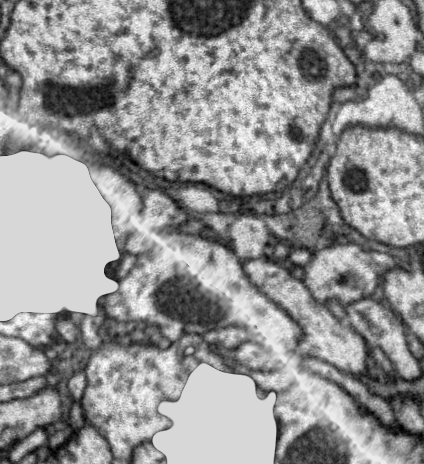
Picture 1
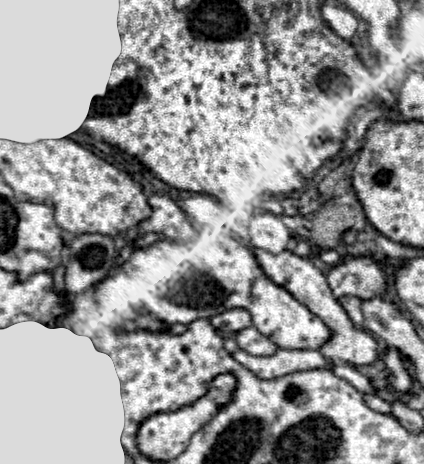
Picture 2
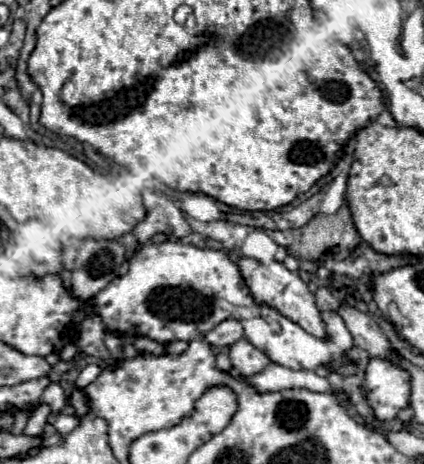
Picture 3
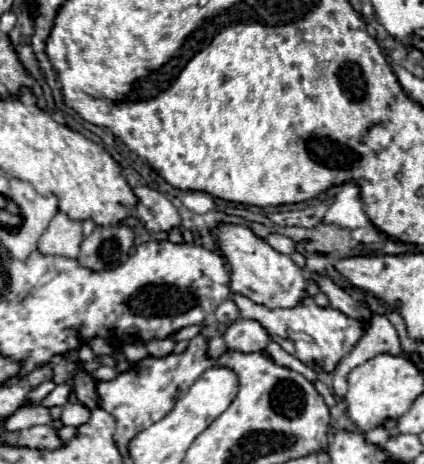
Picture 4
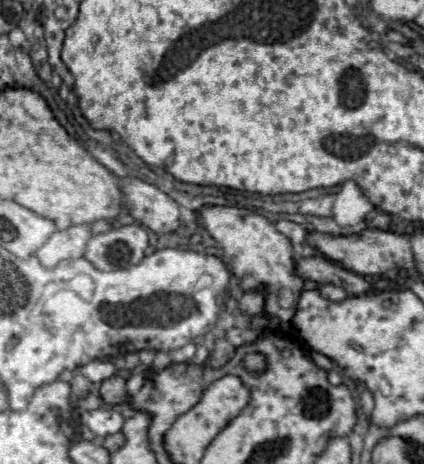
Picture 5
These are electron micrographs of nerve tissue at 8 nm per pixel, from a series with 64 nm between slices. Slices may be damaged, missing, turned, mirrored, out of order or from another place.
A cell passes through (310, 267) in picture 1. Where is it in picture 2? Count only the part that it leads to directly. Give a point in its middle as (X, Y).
(363, 277)

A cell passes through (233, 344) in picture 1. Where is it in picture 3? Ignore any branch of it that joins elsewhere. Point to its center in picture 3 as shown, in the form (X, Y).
(225, 335)

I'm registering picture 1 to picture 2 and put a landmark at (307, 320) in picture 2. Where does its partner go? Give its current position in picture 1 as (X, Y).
(286, 324)

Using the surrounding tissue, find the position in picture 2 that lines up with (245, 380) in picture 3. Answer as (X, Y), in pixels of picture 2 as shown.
(251, 361)

